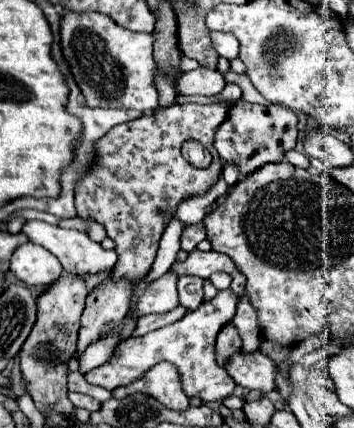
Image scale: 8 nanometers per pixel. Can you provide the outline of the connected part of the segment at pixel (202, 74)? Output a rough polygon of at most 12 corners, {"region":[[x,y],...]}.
{"region":[[205,67],[181,73],[179,95],[215,95],[223,75]]}

